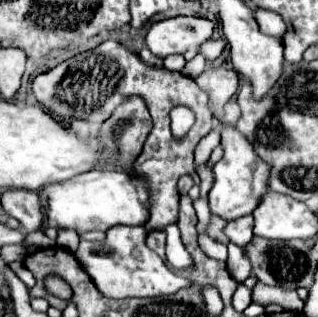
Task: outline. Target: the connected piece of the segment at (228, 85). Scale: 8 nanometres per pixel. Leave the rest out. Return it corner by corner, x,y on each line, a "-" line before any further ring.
215,68
215,70
207,70
201,76
197,76
195,82
209,96
213,118
215,120
223,118
223,106
237,92
237,86
239,86
237,74
233,70

